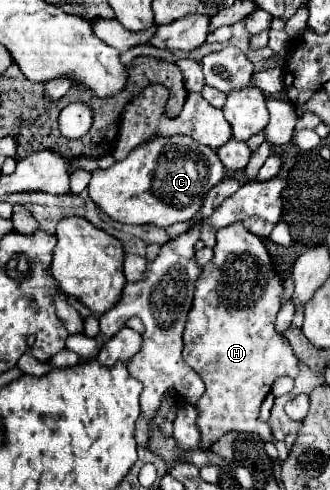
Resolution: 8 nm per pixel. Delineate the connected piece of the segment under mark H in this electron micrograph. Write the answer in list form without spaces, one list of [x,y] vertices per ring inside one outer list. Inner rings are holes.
[[[233,223],[217,231],[217,245],[213,251],[213,259],[203,267],[203,275],[197,281],[193,307],[189,311],[189,319],[183,333],[183,359],[201,375],[207,387],[205,395],[197,403],[197,427],[201,433],[201,449],[209,449],[217,439],[221,439],[229,431],[257,433],[267,441],[271,437],[271,427],[259,421],[259,407],[271,391],[271,385],[277,377],[297,377],[299,373],[299,361],[293,355],[289,341],[277,335],[273,327],[281,305],[279,297],[283,293],[283,281],[273,271],[273,263],[263,241],[257,235],[249,233],[243,227],[243,223]]]

